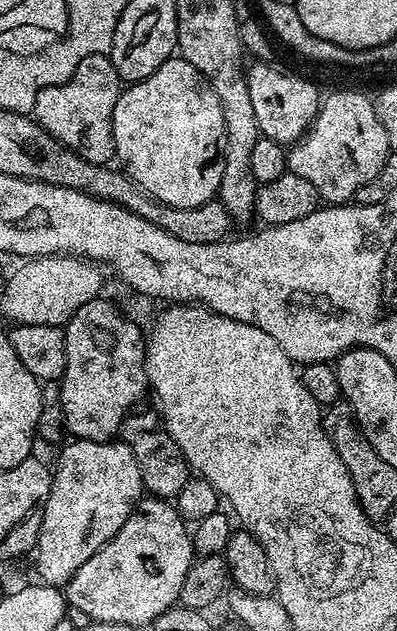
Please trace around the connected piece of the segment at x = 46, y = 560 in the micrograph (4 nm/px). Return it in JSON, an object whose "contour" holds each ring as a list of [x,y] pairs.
{"contour":[[[80,439],[70,440],[70,445],[61,453],[61,466],[53,473],[53,482],[49,498],[43,511],[43,523],[39,527],[37,536],[37,573],[46,585],[64,587],[95,555],[95,551],[102,549],[110,539],[127,523],[127,519],[133,514],[133,506],[143,497],[143,486],[141,481],[139,463],[133,454],[132,447],[126,445],[120,439],[108,441],[82,441]]]}

